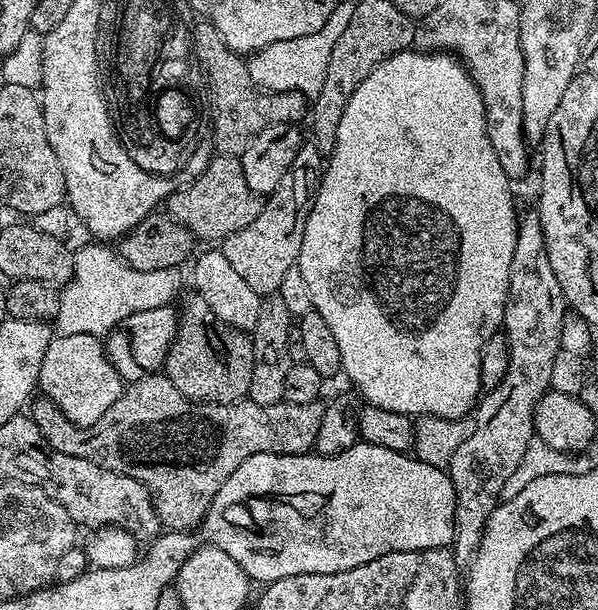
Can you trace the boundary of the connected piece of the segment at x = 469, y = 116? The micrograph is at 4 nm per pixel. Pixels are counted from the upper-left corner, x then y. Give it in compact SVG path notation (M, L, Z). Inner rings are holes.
M408 50L398 52L382 60L374 70L353 90L353 98L349 98L349 106L345 106L345 114L341 114L341 126L337 126L337 142L333 150L329 153L327 169L323 172L323 180L318 181L317 191L314 193L311 201L311 213L305 222L305 234L301 242L299 251L299 263L297 267L305 278L305 283L309 286L309 298L311 299L312 309L325 318L329 330L333 330L333 339L337 342L337 350L341 350L341 362L343 363L342 371L347 372L349 379L355 383L355 388L364 396L367 404L376 404L378 408L400 412L412 418L421 416L436 416L446 420L458 420L461 416L466 416L476 407L477 401L481 396L483 383L481 382L481 354L487 347L489 338L500 331L503 326L503 315L507 305L507 295L509 294L509 274L511 273L511 263L513 262L513 252L517 250L517 236L519 234L520 217L515 216L515 200L511 197L512 181L507 179L505 170L501 170L501 162L497 162L497 154L487 137L487 115L481 94L477 86L471 81L471 76L463 67L462 63L456 57L441 52L428 52L426 50Z

